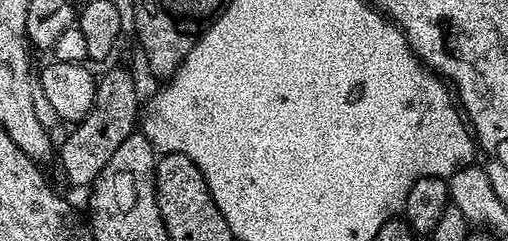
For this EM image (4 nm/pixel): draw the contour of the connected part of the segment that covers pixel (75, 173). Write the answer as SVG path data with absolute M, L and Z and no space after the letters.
M110 69L103 77L99 76L96 81L94 90L94 102L88 111L88 115L83 121L77 122L76 127L66 137L66 142L62 145L62 150L58 153L58 161L62 164L62 173L74 185L93 186L94 181L108 167L108 159L116 155L116 147L128 139L136 131L136 126L140 121L140 105L138 109L138 89L134 86L134 77L130 73L117 73L116 70Z

